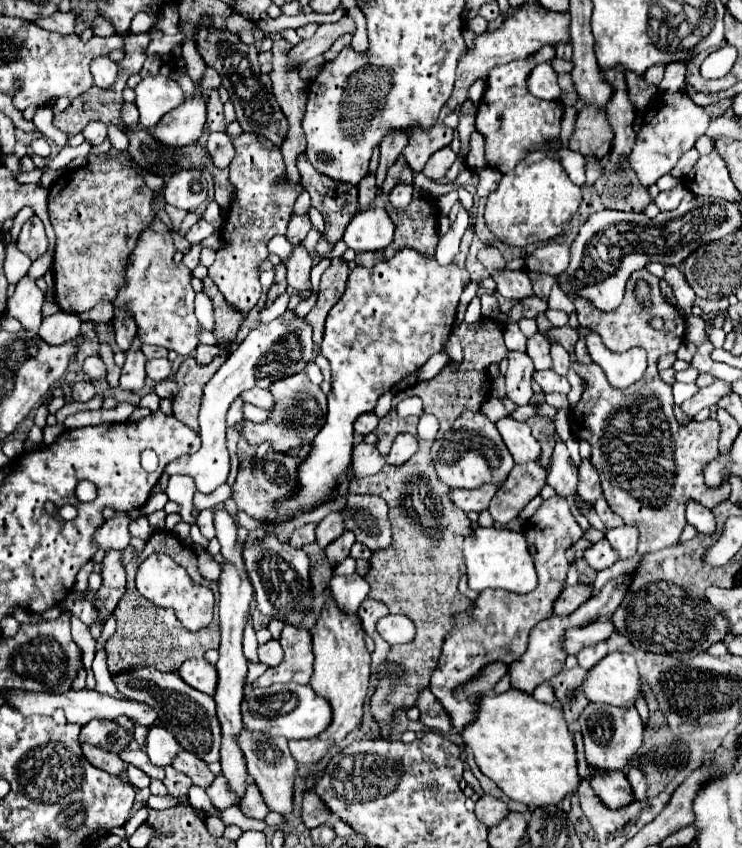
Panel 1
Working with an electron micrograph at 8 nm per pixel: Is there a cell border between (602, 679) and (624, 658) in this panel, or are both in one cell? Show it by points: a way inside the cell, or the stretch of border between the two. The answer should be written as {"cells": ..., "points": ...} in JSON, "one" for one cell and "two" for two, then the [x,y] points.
{"cells":"one","points":[[619,670]]}

